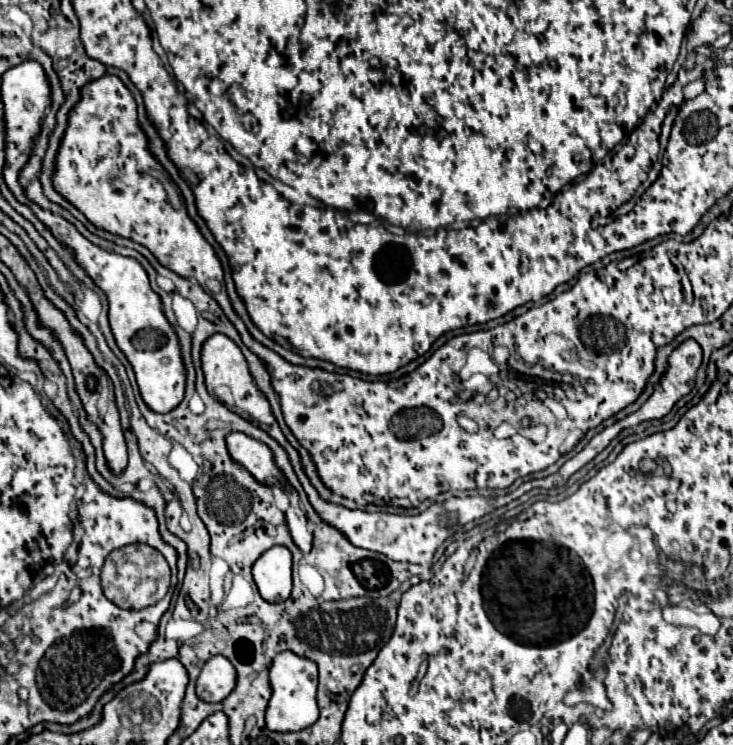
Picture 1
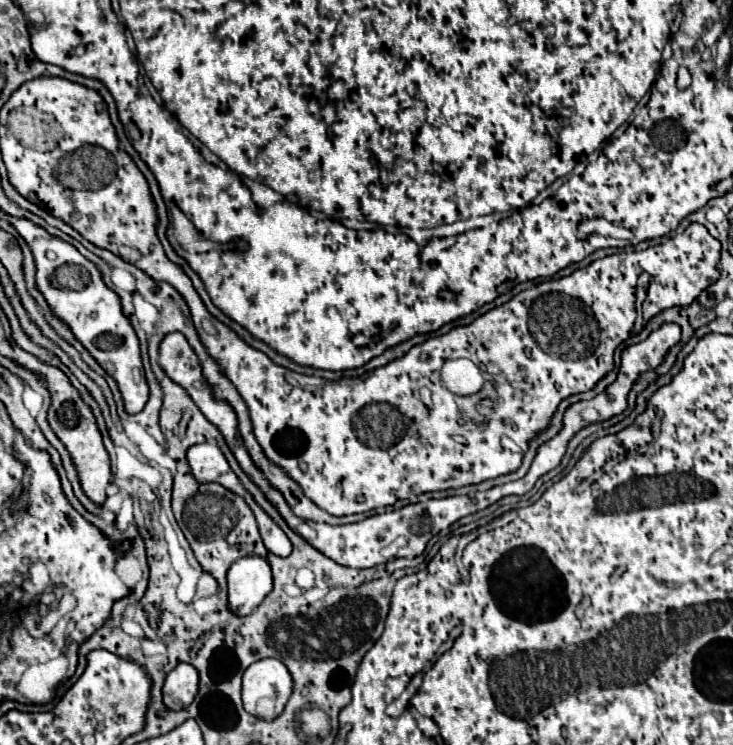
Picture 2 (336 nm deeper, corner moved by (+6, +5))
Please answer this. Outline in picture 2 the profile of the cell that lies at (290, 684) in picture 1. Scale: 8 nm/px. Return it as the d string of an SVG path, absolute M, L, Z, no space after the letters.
M272 657L252 663L242 677L244 709L260 719L276 719L284 711L292 691L294 681L290 671L282 661Z

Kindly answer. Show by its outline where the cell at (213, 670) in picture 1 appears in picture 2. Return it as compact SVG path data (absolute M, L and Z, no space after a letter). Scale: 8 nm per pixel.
M180 663L172 669L164 683L164 705L168 709L188 707L198 695L198 669L190 663Z

